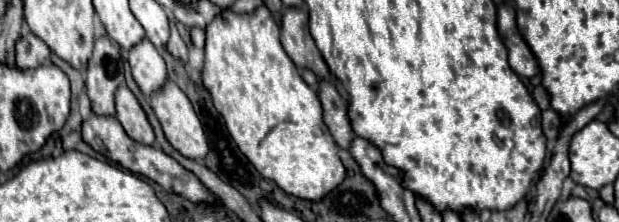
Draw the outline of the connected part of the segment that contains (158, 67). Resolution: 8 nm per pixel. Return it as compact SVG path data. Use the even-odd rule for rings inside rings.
M142 38L130 52L128 62L132 68L132 76L144 96L150 96L154 90L158 90L166 80L166 64L158 50L150 44L150 40Z

